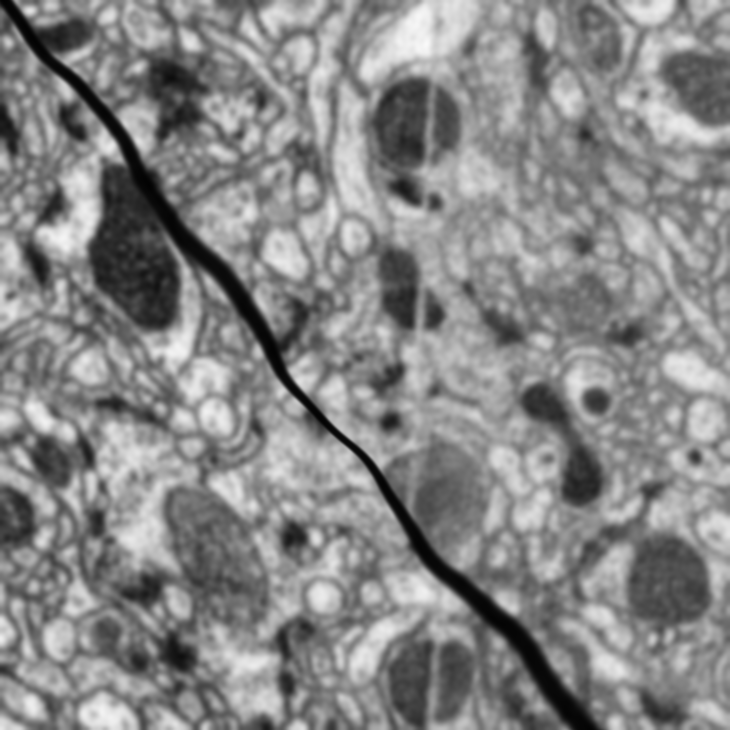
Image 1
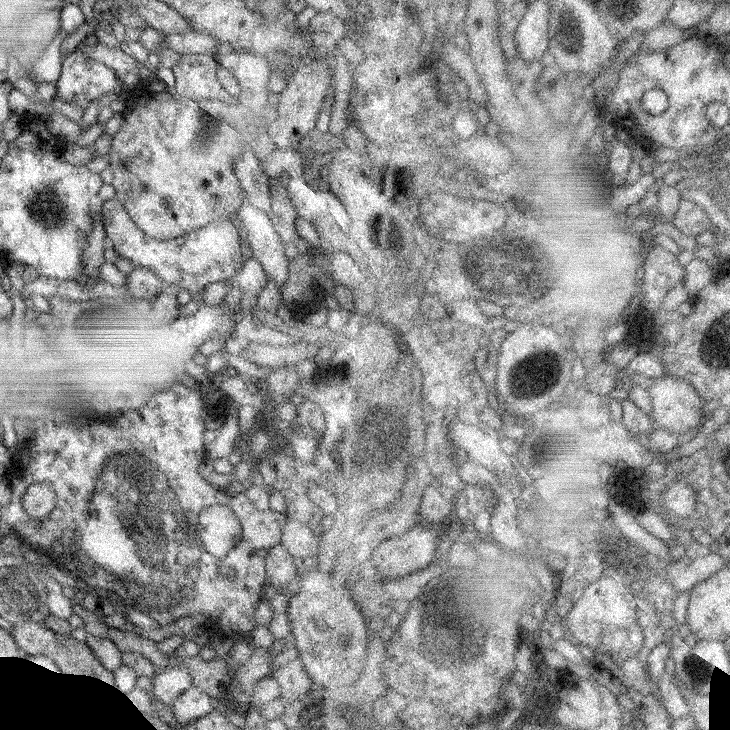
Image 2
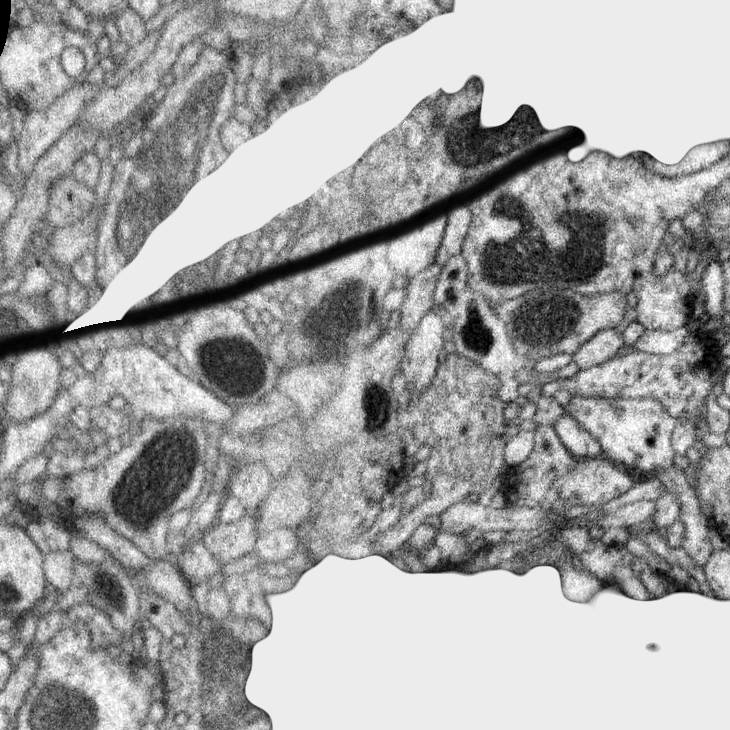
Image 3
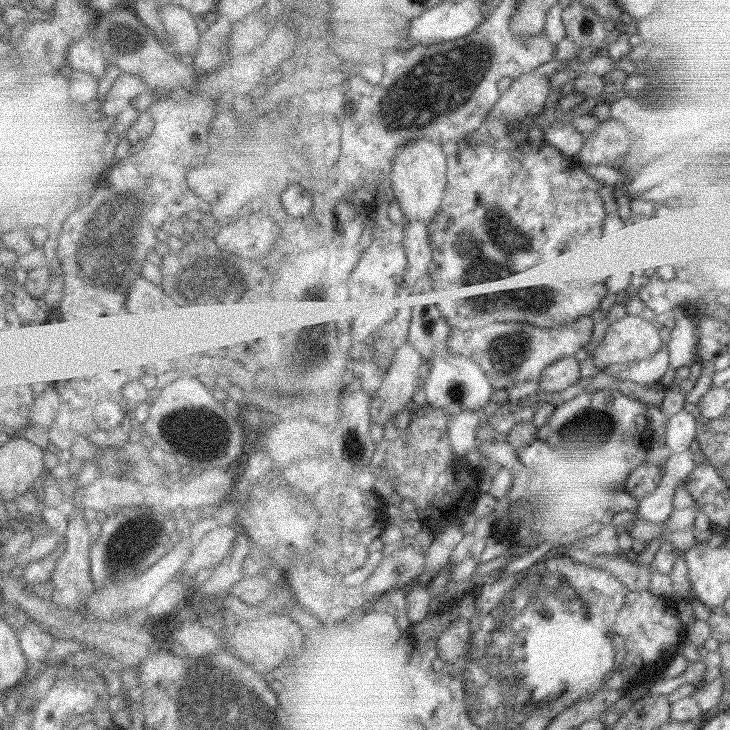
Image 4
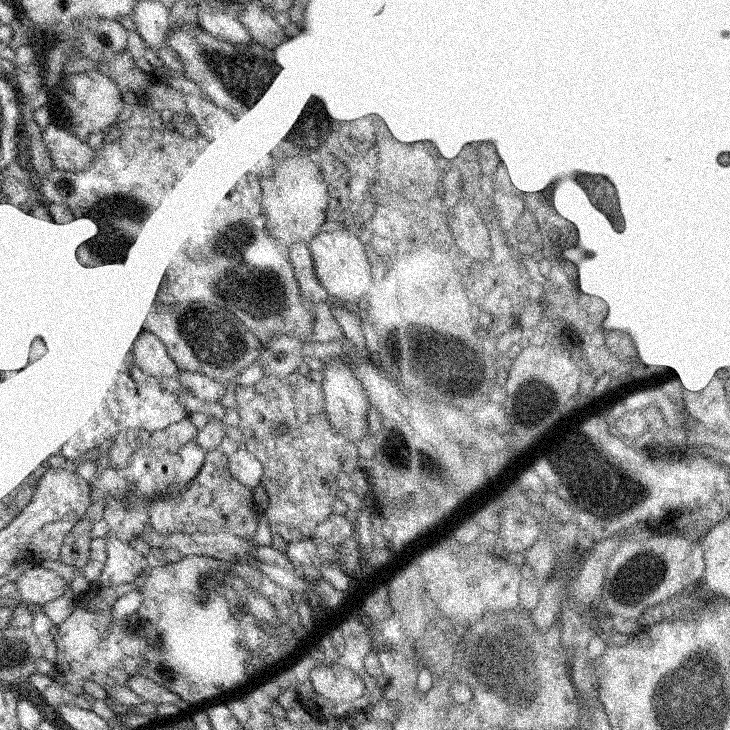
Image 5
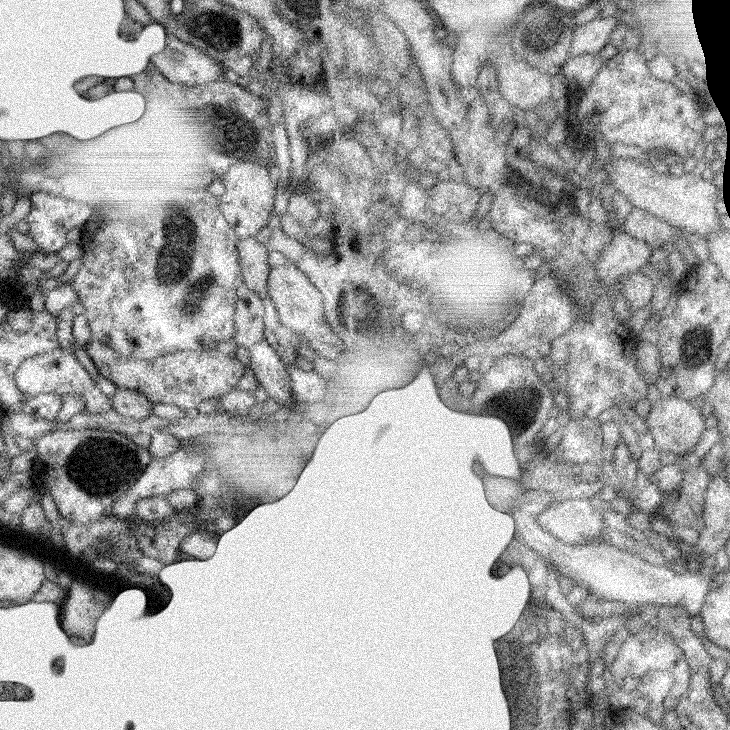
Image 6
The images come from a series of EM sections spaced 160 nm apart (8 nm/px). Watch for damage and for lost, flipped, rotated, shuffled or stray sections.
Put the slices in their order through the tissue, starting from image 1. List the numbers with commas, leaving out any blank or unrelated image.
1, 2, 6, 4, 3, 5

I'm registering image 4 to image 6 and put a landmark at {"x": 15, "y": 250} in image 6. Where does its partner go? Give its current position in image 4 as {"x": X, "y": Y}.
{"x": 652, "y": 182}

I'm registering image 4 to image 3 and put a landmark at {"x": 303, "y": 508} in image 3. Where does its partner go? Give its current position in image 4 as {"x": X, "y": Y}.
{"x": 282, "y": 561}

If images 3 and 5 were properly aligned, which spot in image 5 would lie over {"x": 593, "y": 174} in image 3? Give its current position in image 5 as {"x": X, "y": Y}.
{"x": 134, "y": 163}

